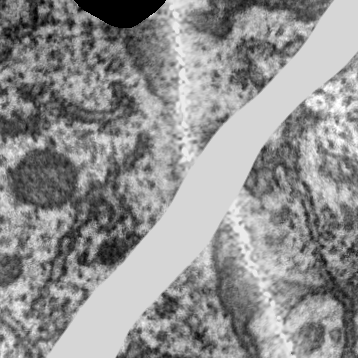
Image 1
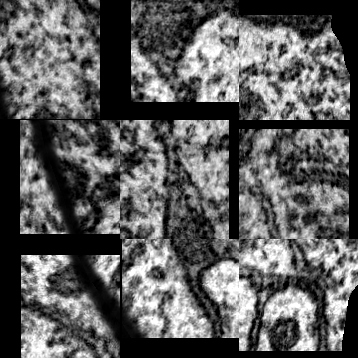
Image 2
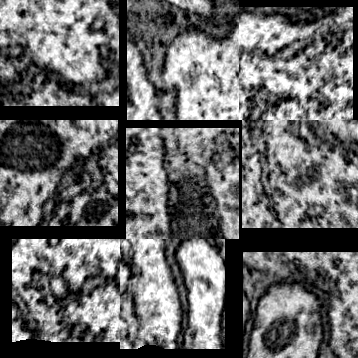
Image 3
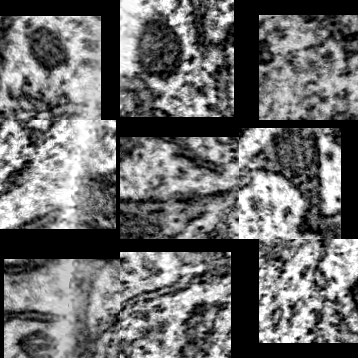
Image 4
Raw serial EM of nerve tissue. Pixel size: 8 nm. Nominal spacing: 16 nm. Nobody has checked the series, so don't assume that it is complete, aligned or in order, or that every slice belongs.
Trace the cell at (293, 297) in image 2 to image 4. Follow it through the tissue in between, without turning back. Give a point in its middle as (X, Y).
(24, 352)

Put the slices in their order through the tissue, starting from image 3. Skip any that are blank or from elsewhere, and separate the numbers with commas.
3, 1, 4, 2

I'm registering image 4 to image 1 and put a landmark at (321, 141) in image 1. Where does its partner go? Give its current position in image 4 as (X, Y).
(225, 308)

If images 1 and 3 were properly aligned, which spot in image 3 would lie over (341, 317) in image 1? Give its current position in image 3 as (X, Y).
(315, 312)

